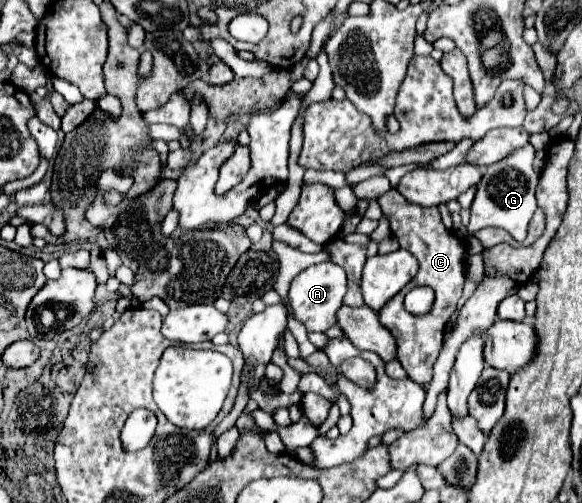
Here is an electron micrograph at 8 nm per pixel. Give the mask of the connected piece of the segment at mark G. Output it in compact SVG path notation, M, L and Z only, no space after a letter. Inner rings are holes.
M526 145L518 149L510 159L504 159L502 163L496 163L484 169L482 181L478 183L476 197L470 207L470 225L468 225L470 235L484 227L500 227L508 231L516 241L524 241L528 223L536 211L534 189L538 183L538 175L532 167L534 155L536 155L536 149L532 145Z

